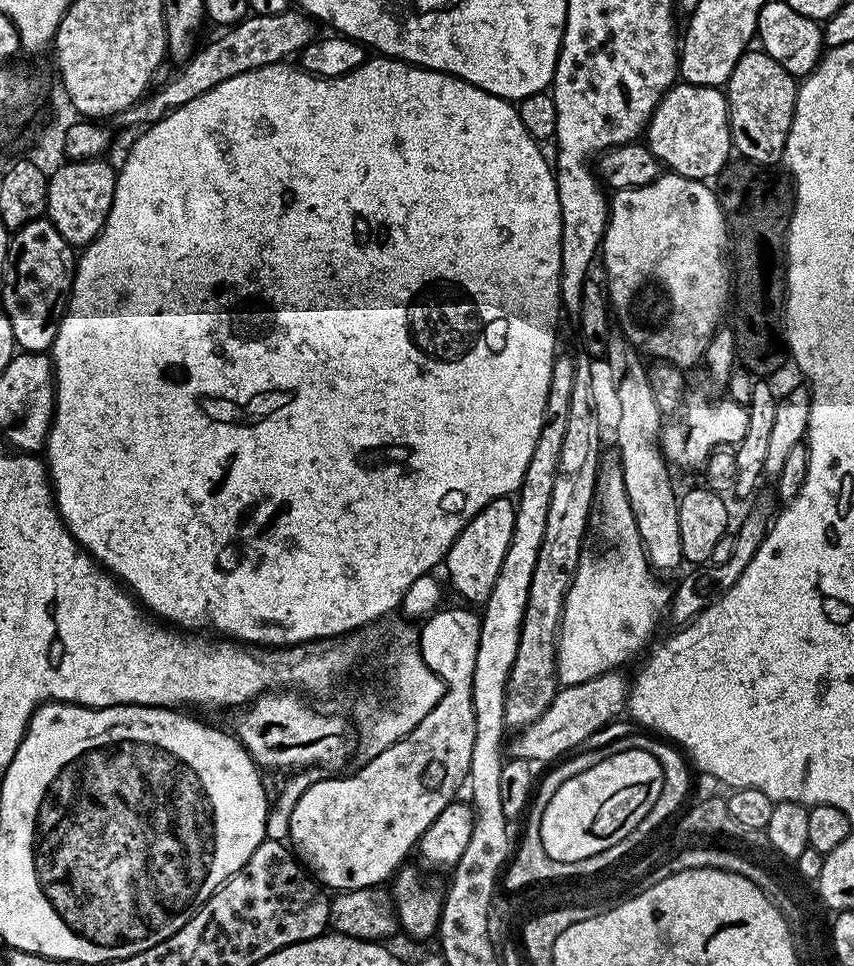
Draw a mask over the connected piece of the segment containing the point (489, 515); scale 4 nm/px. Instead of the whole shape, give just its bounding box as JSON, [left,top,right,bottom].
[444,496,515,606]

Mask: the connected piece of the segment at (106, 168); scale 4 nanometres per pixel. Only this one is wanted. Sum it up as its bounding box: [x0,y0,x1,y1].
[47,159,117,246]

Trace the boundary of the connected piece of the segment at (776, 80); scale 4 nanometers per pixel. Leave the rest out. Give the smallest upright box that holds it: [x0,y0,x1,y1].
[726,50,797,166]

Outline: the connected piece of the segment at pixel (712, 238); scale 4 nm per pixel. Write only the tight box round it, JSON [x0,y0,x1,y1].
[602,174,730,370]

